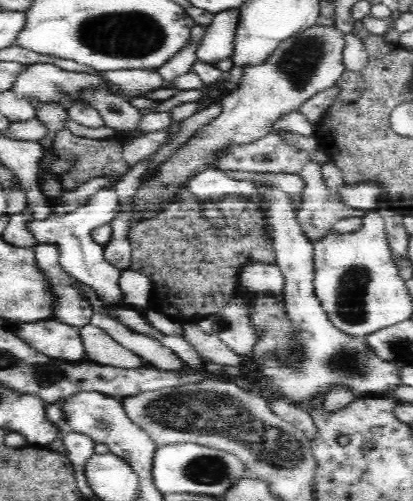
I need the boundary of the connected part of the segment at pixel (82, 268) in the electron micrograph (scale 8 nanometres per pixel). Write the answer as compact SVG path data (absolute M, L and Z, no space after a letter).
M102 188L90 197L90 200L79 206L74 212L68 214L50 216L44 220L38 220L28 214L26 216L26 229L38 239L39 243L55 242L60 249L58 264L60 268L73 280L83 282L91 286L97 296L108 304L127 306L125 294L120 286L121 270L108 263L103 255L104 247L92 239L92 230L110 224L118 214L118 199L114 190Z

